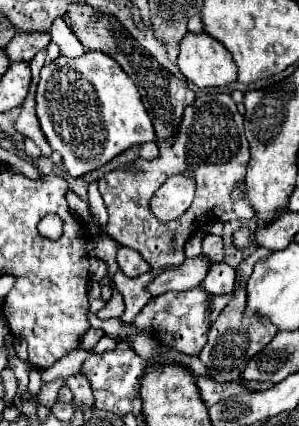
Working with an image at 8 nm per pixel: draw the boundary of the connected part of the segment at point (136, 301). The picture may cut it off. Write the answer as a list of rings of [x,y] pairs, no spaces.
[[[118,268],[113,281],[116,282],[116,288],[118,288],[118,292],[122,294],[124,302],[126,302],[126,310],[124,310],[124,314],[120,319],[126,319],[126,322],[130,322],[132,318],[136,318],[136,314],[150,300],[148,284],[152,280],[154,280],[152,272],[146,272],[146,274],[138,276],[138,278],[126,278],[126,275]]]

